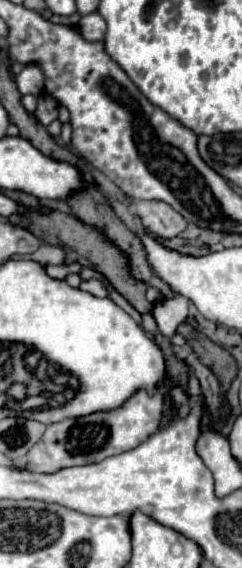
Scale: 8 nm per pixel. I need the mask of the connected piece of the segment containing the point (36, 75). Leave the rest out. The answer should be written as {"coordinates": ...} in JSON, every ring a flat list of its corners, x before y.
{"coordinates":[[35,64,25,66,25,69,17,75,17,87,23,95,33,93,33,95,41,95,44,90,44,76]]}

